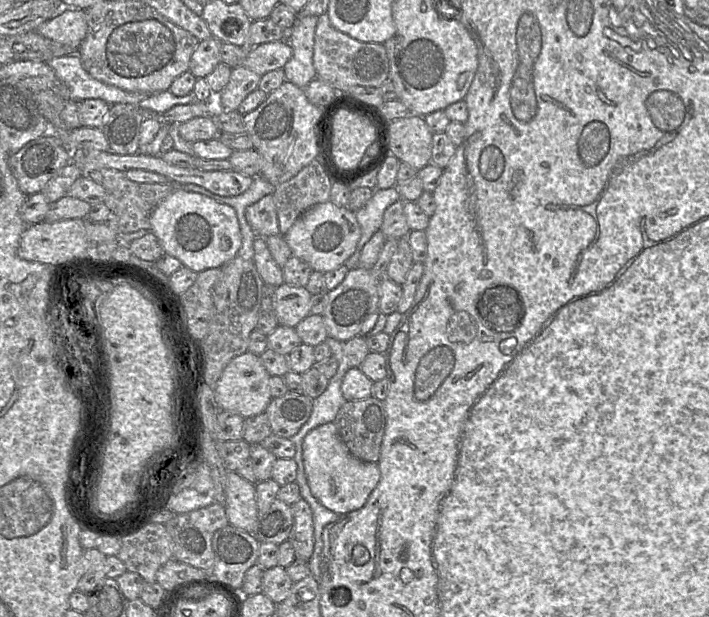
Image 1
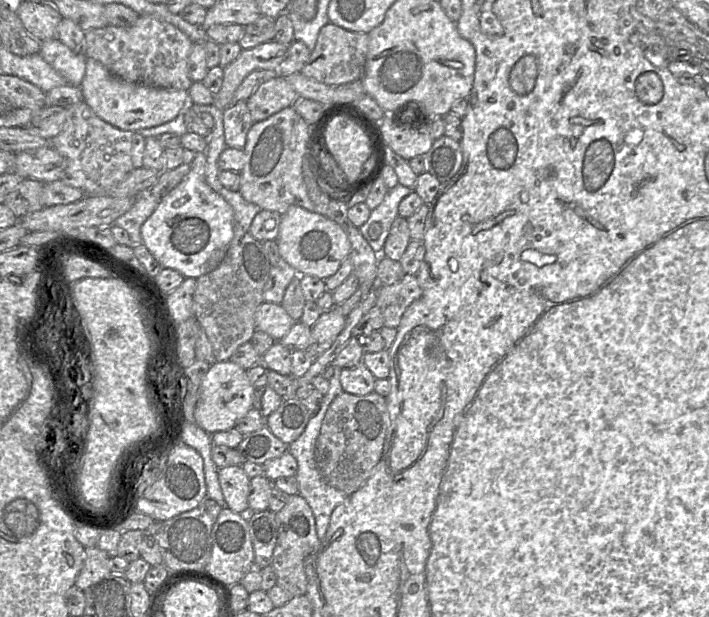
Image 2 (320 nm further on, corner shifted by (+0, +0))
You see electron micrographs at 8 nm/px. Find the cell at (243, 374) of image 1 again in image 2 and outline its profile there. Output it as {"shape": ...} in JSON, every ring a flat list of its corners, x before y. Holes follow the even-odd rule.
{"shape":[[231,360,210,365,200,384,194,411,195,423,207,433,212,435,235,427,253,407,255,388,248,380,246,370]]}

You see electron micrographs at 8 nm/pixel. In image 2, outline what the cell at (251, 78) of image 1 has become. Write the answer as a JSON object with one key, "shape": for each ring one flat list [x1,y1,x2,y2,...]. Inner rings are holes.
{"shape":[[239,100,223,110,226,147,243,150,249,129,255,122,245,100]]}

